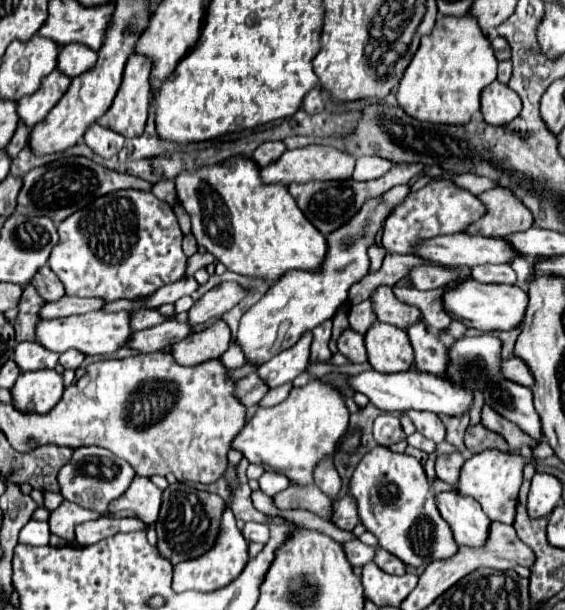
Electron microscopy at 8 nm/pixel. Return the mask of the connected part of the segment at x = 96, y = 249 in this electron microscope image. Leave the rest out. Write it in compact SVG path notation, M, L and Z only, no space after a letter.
M117 191L115 195L99 197L83 211L73 213L59 225L59 243L51 251L49 267L65 285L67 295L101 297L105 301L135 299L157 291L167 283L175 283L185 275L187 257L181 249L183 233L173 209L159 201L151 191Z

